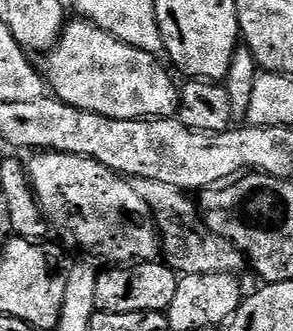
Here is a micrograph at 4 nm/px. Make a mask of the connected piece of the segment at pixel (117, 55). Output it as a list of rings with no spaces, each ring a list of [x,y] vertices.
[[[73,19],[61,30],[61,37],[56,46],[50,49],[44,58],[43,76],[57,100],[71,107],[79,107],[83,111],[91,111],[95,115],[120,121],[169,119],[179,109],[179,85],[178,82],[173,82],[174,74],[161,66],[161,60],[158,54],[139,51],[139,47],[131,47],[115,39],[115,35],[95,27],[89,21]]]

